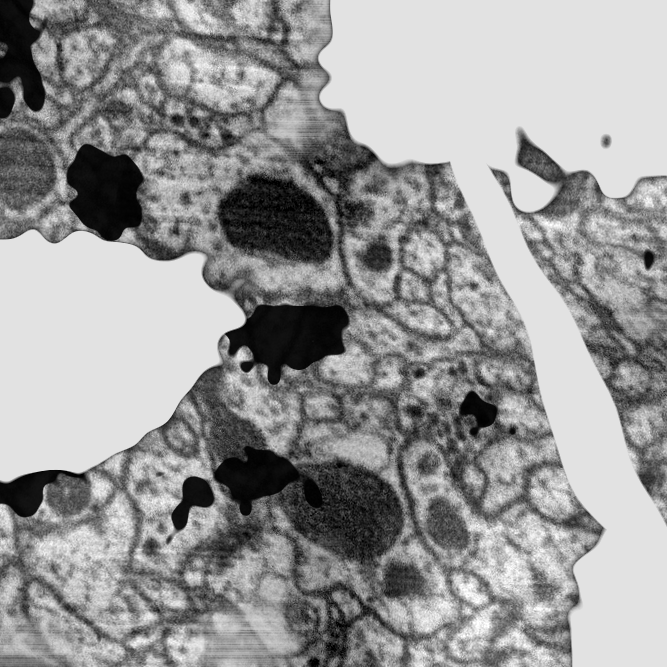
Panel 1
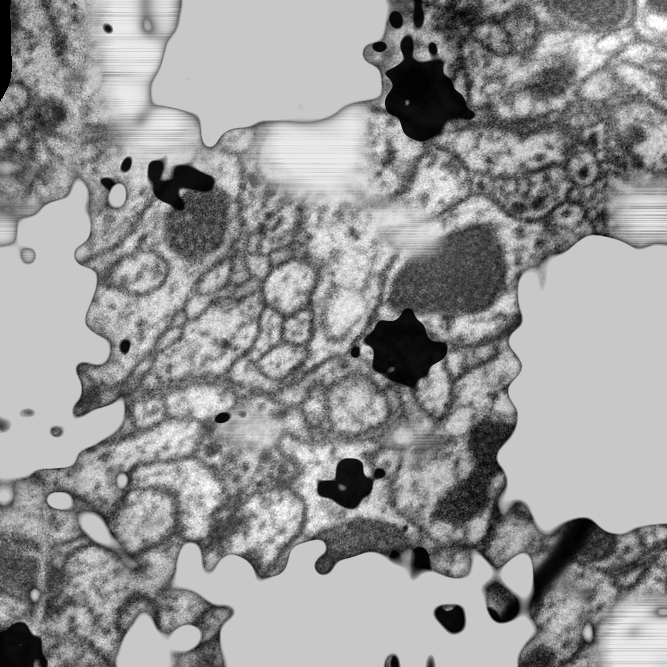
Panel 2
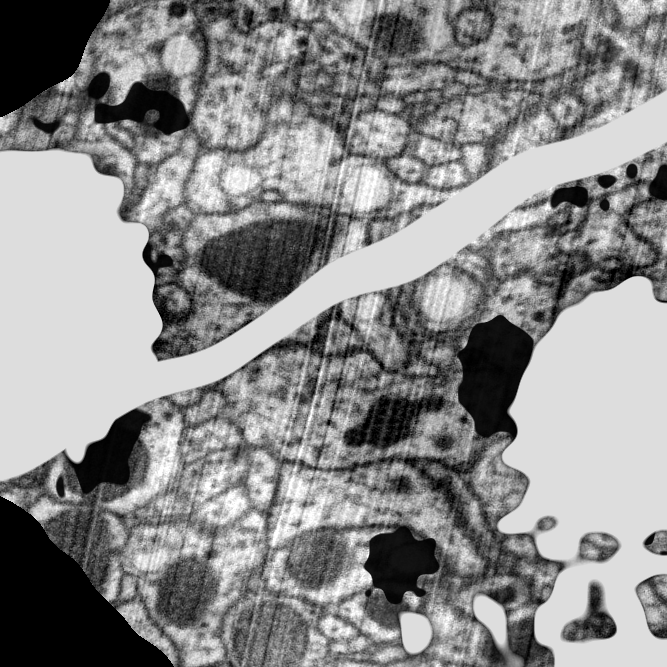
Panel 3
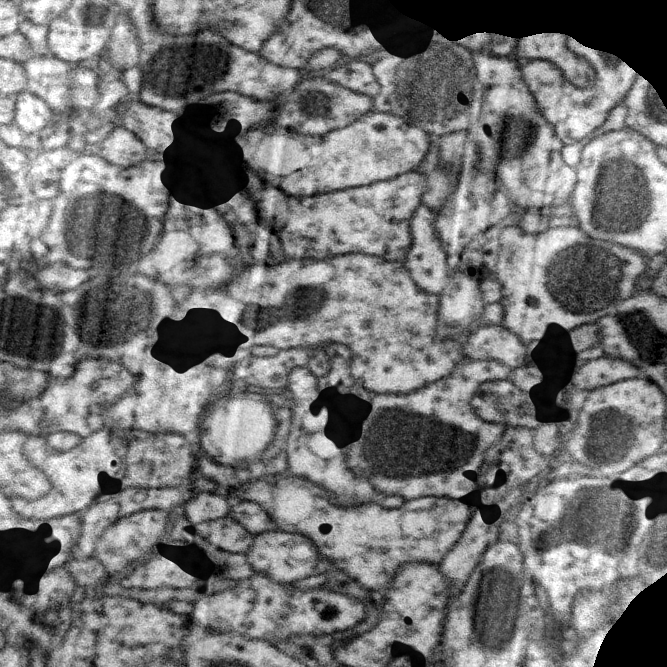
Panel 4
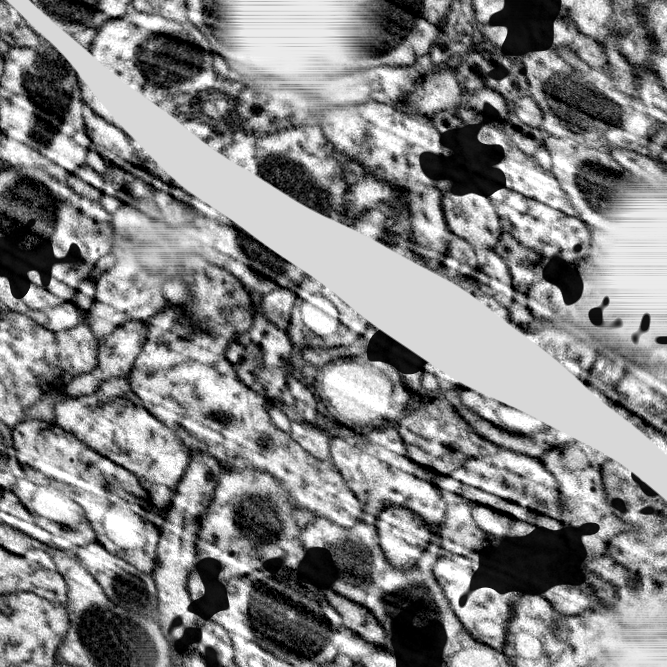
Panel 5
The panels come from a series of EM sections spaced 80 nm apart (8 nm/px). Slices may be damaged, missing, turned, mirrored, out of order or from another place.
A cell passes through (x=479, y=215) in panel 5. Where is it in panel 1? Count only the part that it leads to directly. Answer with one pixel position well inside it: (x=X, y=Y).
(x=421, y=253)

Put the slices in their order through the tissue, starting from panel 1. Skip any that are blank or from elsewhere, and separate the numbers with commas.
1, 2, 3, 4, 5

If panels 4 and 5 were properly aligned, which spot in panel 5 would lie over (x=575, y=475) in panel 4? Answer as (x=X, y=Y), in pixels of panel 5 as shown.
(x=220, y=56)

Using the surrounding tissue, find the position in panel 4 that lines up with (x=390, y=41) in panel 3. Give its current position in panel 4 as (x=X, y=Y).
(x=256, y=647)

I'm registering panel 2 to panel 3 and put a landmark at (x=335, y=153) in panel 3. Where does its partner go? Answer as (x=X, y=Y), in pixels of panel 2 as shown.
(x=332, y=257)

